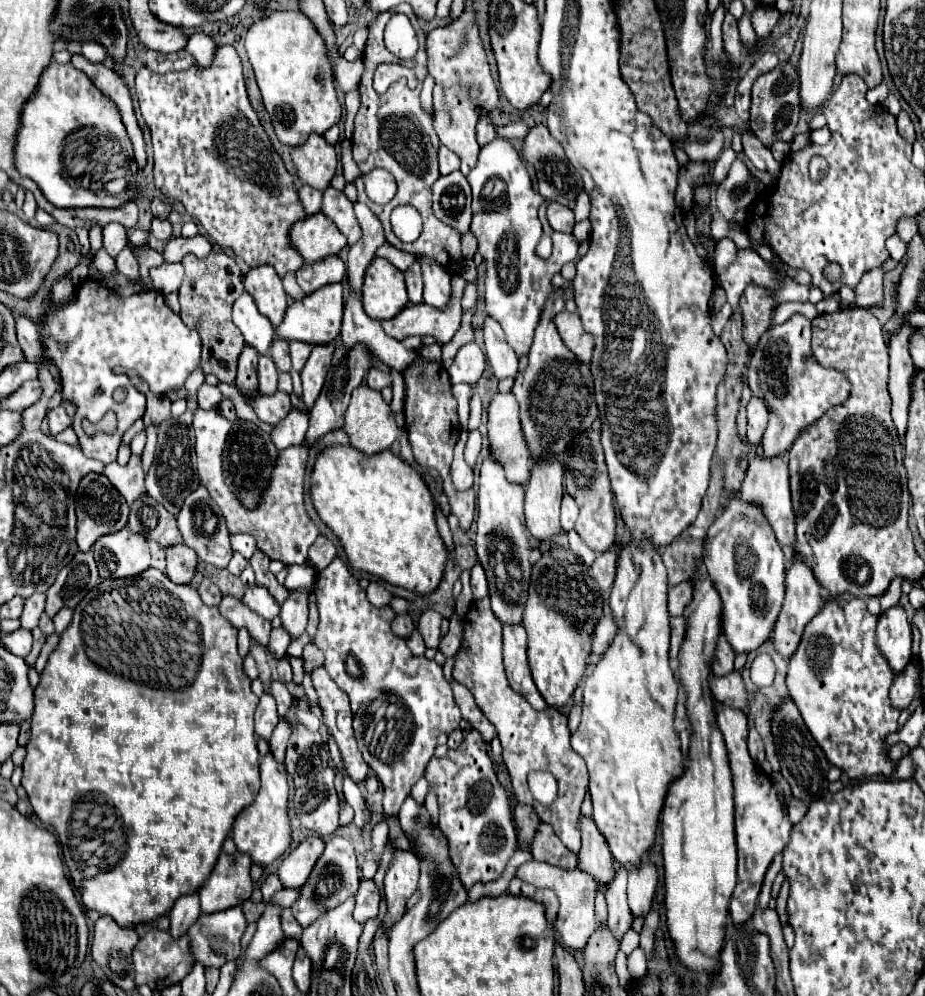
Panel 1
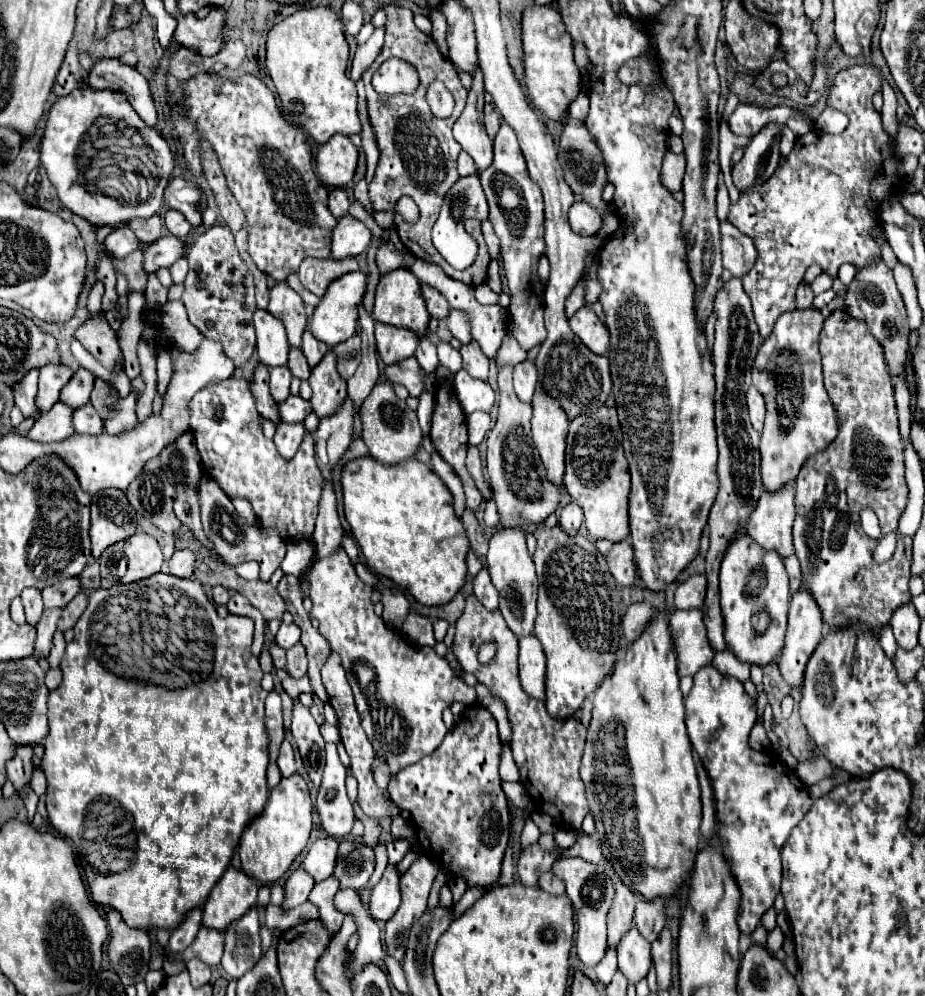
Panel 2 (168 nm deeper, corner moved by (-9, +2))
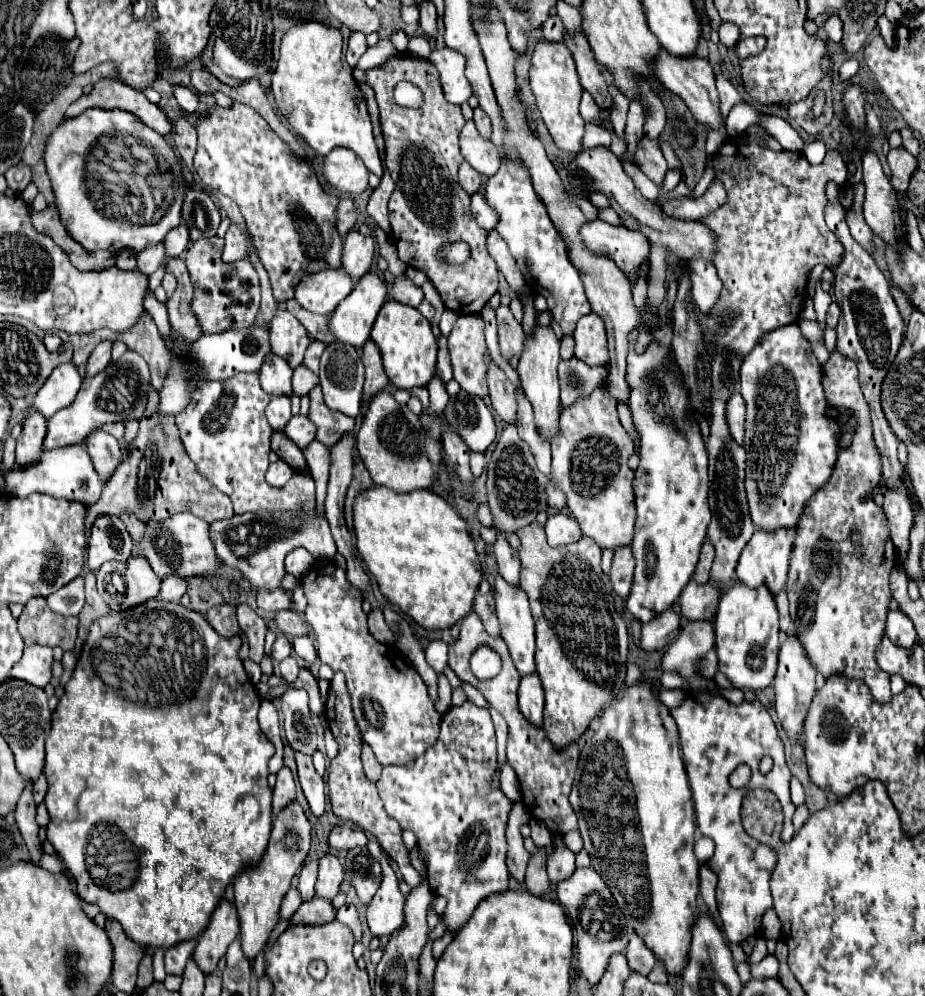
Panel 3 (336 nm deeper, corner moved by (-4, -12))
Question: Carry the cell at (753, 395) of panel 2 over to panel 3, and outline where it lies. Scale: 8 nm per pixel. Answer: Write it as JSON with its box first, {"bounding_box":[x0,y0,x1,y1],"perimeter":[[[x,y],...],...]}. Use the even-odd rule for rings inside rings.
{"bounding_box":[727,392,745,444],"perimeter":[[[735,392],[727,402],[727,422],[731,426],[733,438],[739,444],[743,444],[743,436],[745,436],[745,400],[739,392]]]}

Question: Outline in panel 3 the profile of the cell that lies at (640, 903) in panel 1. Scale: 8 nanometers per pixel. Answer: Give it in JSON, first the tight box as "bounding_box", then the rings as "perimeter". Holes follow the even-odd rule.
{"bounding_box":[627,934,657,974],"perimeter":[[[631,934],[629,936],[629,946],[627,946],[627,960],[629,960],[629,966],[631,970],[635,972],[641,972],[641,974],[649,974],[657,962],[655,954],[645,946],[643,938],[637,936],[637,934]]]}

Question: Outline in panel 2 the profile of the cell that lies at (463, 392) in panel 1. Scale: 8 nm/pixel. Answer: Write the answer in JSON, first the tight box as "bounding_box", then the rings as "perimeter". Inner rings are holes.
{"bounding_box":[454,370,494,414],"perimeter":[[[466,370],[456,372],[454,388],[456,398],[460,400],[460,406],[464,408],[466,414],[472,414],[476,410],[490,412],[490,408],[494,406],[494,390],[490,388],[490,384],[468,376]]]}

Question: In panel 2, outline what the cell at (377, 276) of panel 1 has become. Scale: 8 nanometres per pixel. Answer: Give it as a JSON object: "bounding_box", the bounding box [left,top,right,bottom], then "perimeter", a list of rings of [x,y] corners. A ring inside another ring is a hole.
{"bounding_box":[372,270,430,340],"perimeter":[[[394,270],[386,276],[380,278],[378,288],[376,288],[376,302],[374,302],[374,312],[372,318],[382,324],[398,326],[398,328],[410,328],[412,332],[418,334],[418,340],[424,340],[428,336],[428,326],[430,326],[430,314],[426,310],[420,282],[410,270]]]}

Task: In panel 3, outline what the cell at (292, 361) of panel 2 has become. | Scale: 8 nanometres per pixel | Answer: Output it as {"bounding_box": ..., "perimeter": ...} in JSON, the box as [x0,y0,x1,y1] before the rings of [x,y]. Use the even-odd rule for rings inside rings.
{"bounding_box":[293,364,319,396],"perimeter":[[[303,364],[295,368],[295,372],[293,372],[293,394],[295,396],[309,394],[317,384],[319,384],[319,378],[315,374],[311,374],[311,370],[307,370]]]}

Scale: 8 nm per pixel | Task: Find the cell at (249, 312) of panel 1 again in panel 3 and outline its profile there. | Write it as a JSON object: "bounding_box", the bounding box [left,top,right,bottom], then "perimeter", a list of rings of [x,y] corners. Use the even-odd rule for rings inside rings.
{"bounding_box":[259,352,293,396],"perimeter":[[[269,352],[259,370],[261,388],[267,394],[291,396],[291,374],[293,374],[293,368],[285,362],[285,358],[277,356],[275,352]]]}

